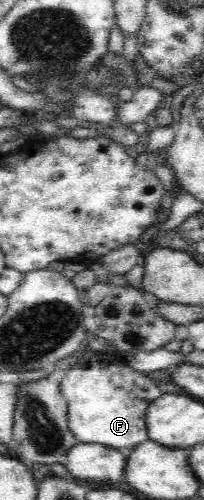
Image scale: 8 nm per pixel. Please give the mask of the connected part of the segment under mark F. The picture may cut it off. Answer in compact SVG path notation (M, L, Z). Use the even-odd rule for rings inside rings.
M86 351L83 359L86 357L87 361L85 363L75 365L65 373L66 375L59 386L67 401L69 428L76 435L78 442L98 443L129 452L133 447L148 440L144 419L146 407L158 397L162 397L162 391L158 389L152 379L143 375L143 372L126 367L122 363L122 358L116 359L110 352L92 355Z

